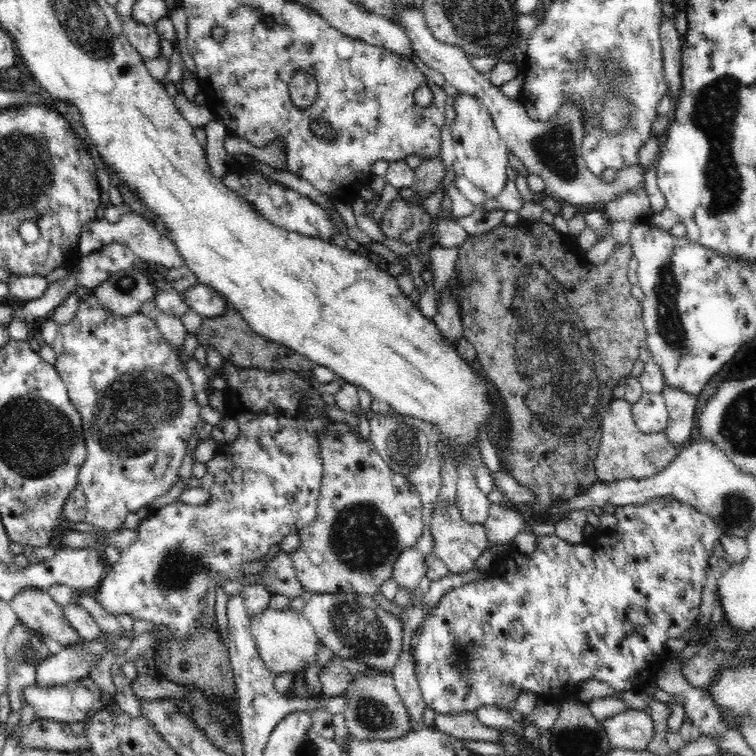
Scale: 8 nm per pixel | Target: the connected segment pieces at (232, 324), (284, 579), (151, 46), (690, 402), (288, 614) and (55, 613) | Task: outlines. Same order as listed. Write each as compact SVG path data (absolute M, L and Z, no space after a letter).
M228 308L224 314L216 318L208 318L202 322L200 332L194 334L198 340L198 345L207 348L213 346L223 356L226 361L240 368L255 368L267 371L302 371L311 370L315 362L309 361L308 358L294 352L287 346L277 342L269 341L267 338L256 334L250 325L244 320L244 317L234 308Z
M282 553L280 557L275 559L269 559L266 556L262 560L269 560L266 571L260 577L264 586L272 595L283 594L290 600L296 598L296 596L302 596L307 599L309 593L304 590L301 582L297 579L293 561L289 554Z
M129 13L123 14L124 34L129 38L130 44L141 54L144 59L156 58L160 53L160 34L156 25L142 25L134 22Z
M664 385L661 393L665 398L669 415L665 432L674 447L680 450L690 443L694 426L696 426L698 395L690 395L676 388L672 389L670 385Z
M266 608L262 614L250 620L250 633L256 641L256 650L260 653L260 661L264 661L266 669L275 675L284 672L297 673L306 671L310 664L316 662L316 654L322 648L322 642L316 637L316 631L310 621L300 611L274 610Z
M22 588L9 602L11 608L32 632L40 636L51 636L62 646L84 644L84 638L70 626L64 611L46 590Z

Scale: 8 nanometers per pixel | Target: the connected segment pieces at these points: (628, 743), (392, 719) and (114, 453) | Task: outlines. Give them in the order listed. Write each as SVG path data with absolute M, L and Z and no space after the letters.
M628 709L608 716L600 723L614 749L644 750L654 734L654 720L650 712L643 710Z
M390 672L358 674L348 687L349 690L342 694L347 700L346 708L342 713L345 716L350 737L356 737L360 740L394 740L402 738L412 731L412 719L410 719L408 707L404 705L402 698L396 691Z
M93 294L79 302L76 316L74 316L70 322L59 326L56 338L51 346L57 356L54 366L66 385L72 406L76 407L76 411L82 415L83 419L83 430L88 455L79 470L78 476L78 492L83 494L87 499L86 515L82 518L82 521L89 522L107 531L115 531L120 528L130 512L136 512L140 510L142 506L148 507L156 498L166 494L179 480L178 473L184 456L186 456L186 452L188 452L188 442L190 437L195 433L196 424L201 420L201 407L196 402L194 384L190 377L188 377L185 364L182 363L182 360L178 357L178 353L174 351L174 347L164 339L161 329L154 320L140 312L138 314L132 314L132 316L114 315L106 311L100 304L100 301L98 301L98 298Z

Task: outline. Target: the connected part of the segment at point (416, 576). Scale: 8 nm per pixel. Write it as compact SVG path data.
M416 548L404 550L396 560L393 576L399 588L415 590L423 576L426 576L426 560L424 554Z

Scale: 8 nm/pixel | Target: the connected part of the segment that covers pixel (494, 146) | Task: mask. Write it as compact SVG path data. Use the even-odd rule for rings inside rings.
M459 93L450 110L451 135L457 162L461 164L462 174L474 186L478 186L488 199L496 198L506 186L508 168L508 147L498 134L493 118L484 101L476 94Z

